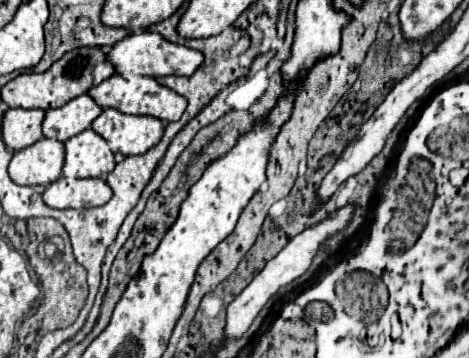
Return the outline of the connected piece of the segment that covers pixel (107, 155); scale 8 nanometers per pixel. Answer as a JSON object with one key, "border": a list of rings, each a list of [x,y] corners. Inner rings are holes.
{"border":[[[92,128],[72,136],[66,142],[66,162],[62,176],[66,178],[102,178],[116,166],[114,154]]]}

